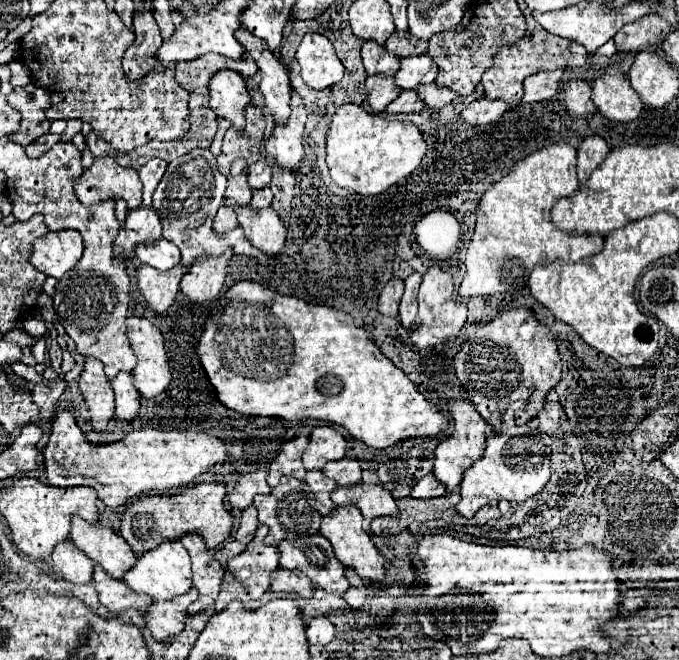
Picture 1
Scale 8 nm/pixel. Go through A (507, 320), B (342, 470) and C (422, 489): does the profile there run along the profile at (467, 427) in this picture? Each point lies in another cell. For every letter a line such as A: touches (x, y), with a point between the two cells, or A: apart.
A: touches (477, 410)
B: apart
C: touches (439, 482)

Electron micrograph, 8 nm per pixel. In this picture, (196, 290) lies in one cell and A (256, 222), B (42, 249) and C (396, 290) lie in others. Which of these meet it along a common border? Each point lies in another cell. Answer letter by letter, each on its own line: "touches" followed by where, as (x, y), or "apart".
A: apart
B: apart
C: apart

